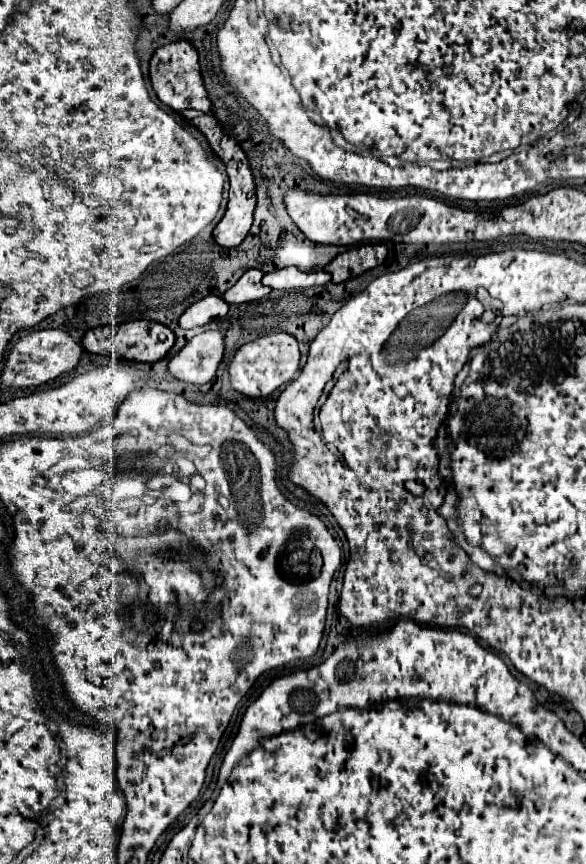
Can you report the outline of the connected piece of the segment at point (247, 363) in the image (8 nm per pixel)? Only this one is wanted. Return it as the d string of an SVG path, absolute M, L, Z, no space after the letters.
M280 332L280 334L268 334L262 338L256 338L252 342L246 342L244 346L238 348L230 362L230 384L236 392L250 396L250 398L260 398L268 396L274 390L278 390L284 384L290 384L298 372L300 366L300 350L298 342L294 336Z

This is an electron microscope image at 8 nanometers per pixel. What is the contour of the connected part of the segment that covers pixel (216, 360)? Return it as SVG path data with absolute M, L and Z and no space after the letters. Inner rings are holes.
M218 330L194 336L168 364L174 378L188 384L206 384L214 378L224 354L224 338Z

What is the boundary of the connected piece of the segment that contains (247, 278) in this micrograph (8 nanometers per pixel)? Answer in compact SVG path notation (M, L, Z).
M246 270L242 278L224 294L224 300L230 304L242 304L242 302L252 302L268 296L272 290L262 284L262 270Z

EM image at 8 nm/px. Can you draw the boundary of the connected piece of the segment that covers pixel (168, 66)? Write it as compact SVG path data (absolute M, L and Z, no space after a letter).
M182 38L182 40L160 46L150 60L150 80L152 80L152 88L158 94L160 102L170 106L174 112L198 110L198 112L210 114L212 102L204 88L200 64L198 64L198 50L192 46L190 40Z

